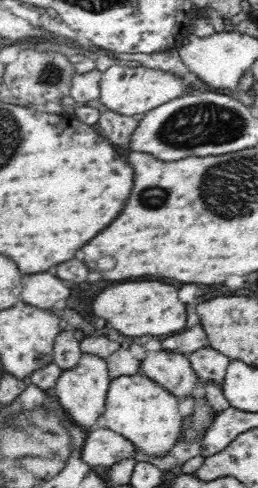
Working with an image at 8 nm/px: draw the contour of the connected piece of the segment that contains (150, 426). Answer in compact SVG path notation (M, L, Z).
M141 374L121 375L111 379L103 415L108 422L108 429L132 442L136 446L136 453L140 451L154 457L164 455L174 447L181 437L184 418L178 412L176 396Z

